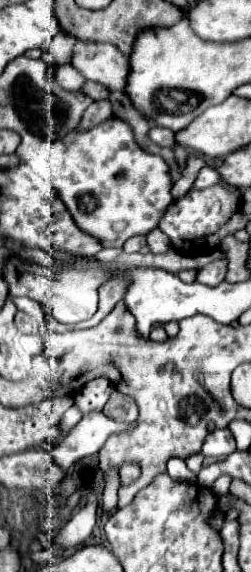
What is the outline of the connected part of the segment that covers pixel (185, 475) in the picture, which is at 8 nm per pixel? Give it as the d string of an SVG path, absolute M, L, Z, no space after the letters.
M172 457L172 459L168 461L168 469L166 469L166 473L170 473L172 479L182 479L182 481L194 481L194 483L196 483L194 473L188 471L184 459L180 459L180 457Z

